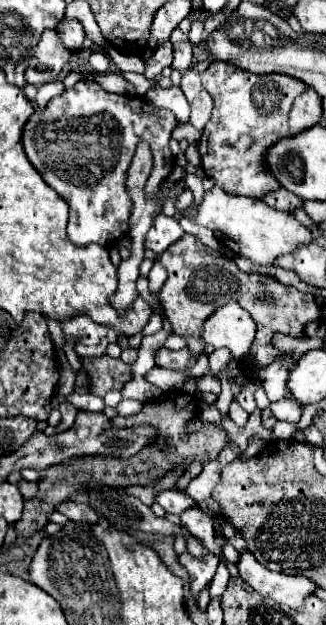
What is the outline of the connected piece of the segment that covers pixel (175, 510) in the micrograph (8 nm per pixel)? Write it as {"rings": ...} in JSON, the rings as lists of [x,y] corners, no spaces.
{"rings":[[[177,490],[159,492],[155,502],[159,502],[165,508],[165,512],[171,512],[171,514],[181,514],[181,512],[197,506],[197,502],[191,496],[185,496],[181,492],[177,492]]]}

